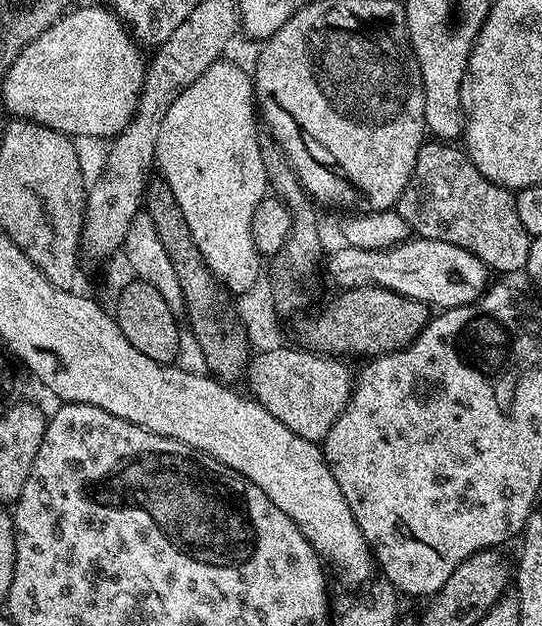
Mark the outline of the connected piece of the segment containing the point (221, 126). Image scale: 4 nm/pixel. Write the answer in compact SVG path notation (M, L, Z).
M221 59L210 65L176 97L162 120L156 147L155 166L164 174L163 182L174 191L183 219L193 234L203 259L223 286L235 296L244 294L262 276L262 257L253 239L253 217L261 201L267 198L268 182L258 148L258 111L255 84L251 74L238 65Z

